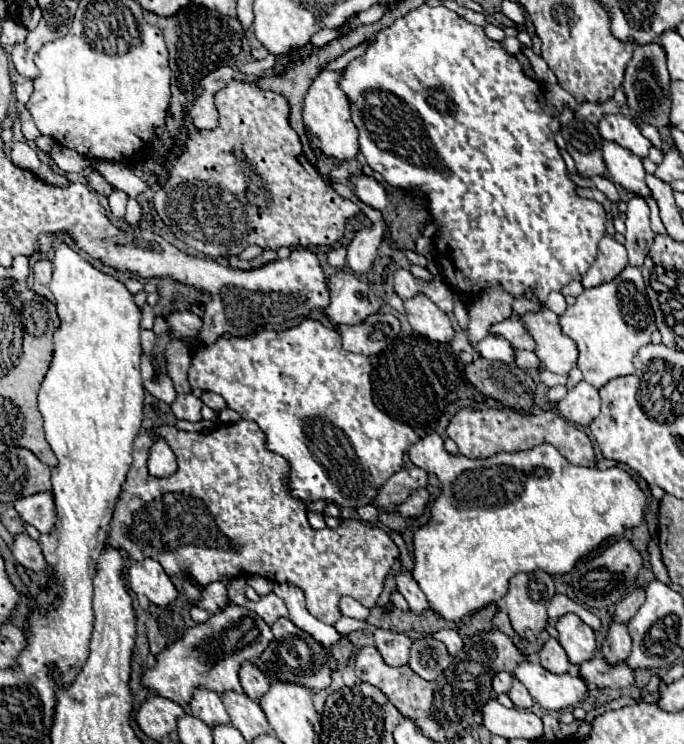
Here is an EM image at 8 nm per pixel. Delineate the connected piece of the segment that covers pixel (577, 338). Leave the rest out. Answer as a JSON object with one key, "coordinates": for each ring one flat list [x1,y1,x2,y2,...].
{"coordinates":[[625,267,613,281,585,289,583,295,577,297,577,303,567,307,561,317,561,329,577,343,577,367,583,371,585,381,593,387,599,389,615,377,635,373,633,357,651,341,651,333,655,331,655,317,641,271,637,267]]}

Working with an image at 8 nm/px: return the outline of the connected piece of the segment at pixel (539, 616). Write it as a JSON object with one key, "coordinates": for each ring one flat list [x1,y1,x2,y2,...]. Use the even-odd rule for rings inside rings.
{"coordinates":[[537,571,537,573,519,573,511,579,509,591,503,597,505,613,511,619,513,629,519,633,519,637,527,641,535,641,537,635,547,627,547,603,555,595,555,587,551,581,551,575],[529,581,537,581,545,585,545,597,541,601,533,601,529,595]]}

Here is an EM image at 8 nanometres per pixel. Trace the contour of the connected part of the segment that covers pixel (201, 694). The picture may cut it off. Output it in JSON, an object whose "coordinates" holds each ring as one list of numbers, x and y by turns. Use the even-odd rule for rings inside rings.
{"coordinates":[[207,689,195,691,195,697,189,703,189,713,193,717,199,717,209,727,229,723,229,717,227,717,227,711,223,707,221,697,213,691,207,691]]}

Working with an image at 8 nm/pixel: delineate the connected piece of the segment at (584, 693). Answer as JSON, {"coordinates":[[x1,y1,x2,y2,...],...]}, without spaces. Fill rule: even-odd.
{"coordinates":[[531,661,519,663,515,669,515,677,529,689,531,697,549,711,575,707,591,693,591,685,577,673,555,675,539,663]]}

